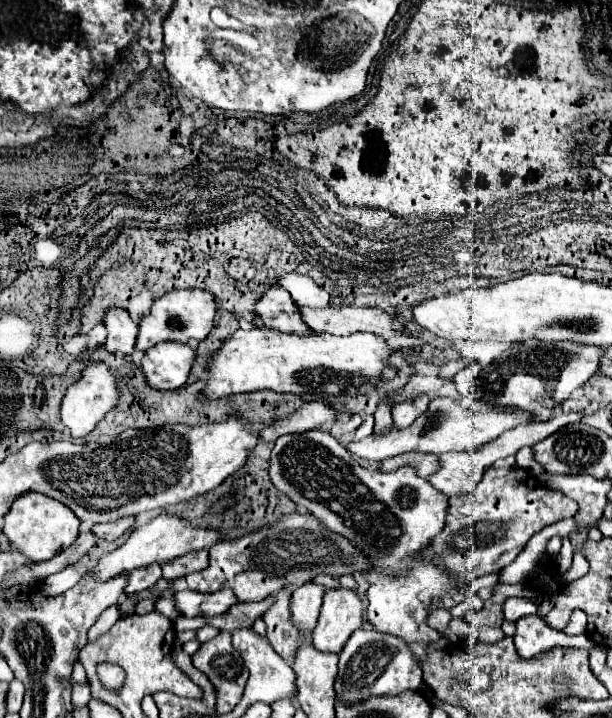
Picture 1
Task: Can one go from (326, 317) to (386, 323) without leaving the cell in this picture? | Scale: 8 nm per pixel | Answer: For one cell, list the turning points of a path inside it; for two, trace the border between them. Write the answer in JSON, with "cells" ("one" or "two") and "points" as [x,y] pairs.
{"cells":"one","points":[[355,316]]}

